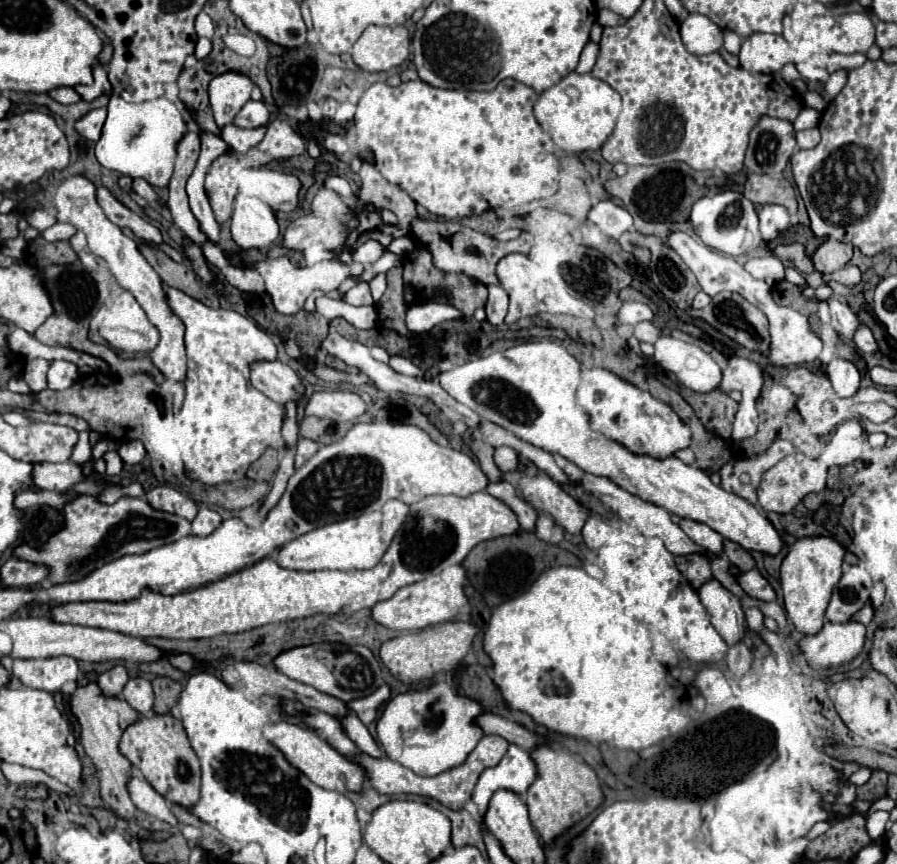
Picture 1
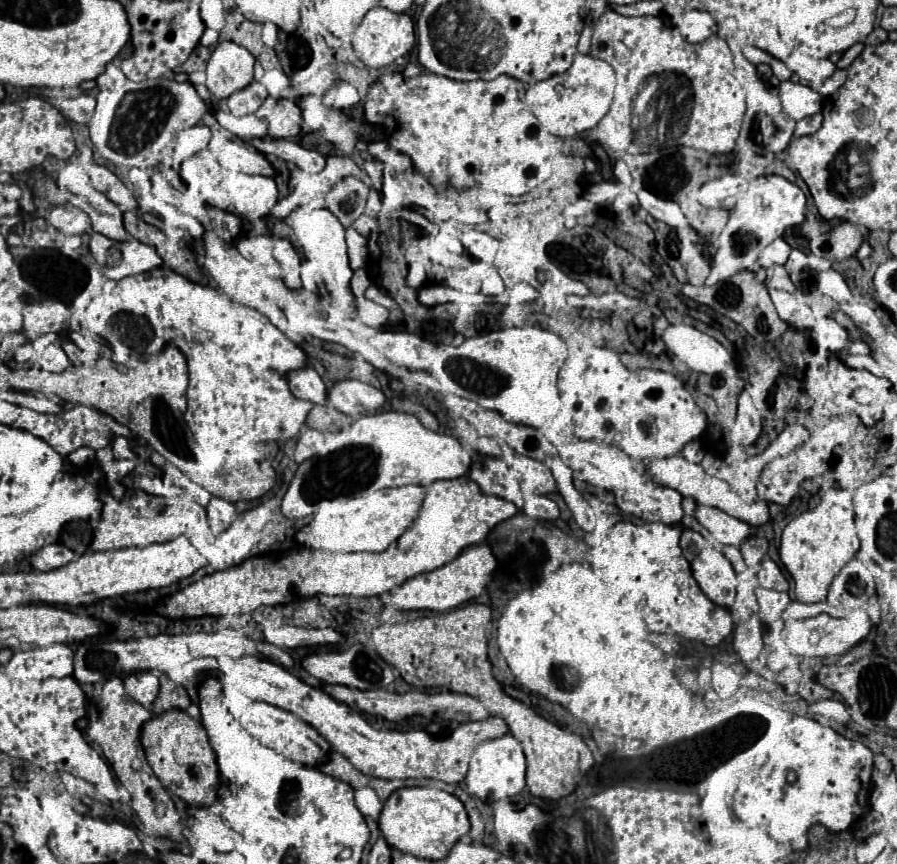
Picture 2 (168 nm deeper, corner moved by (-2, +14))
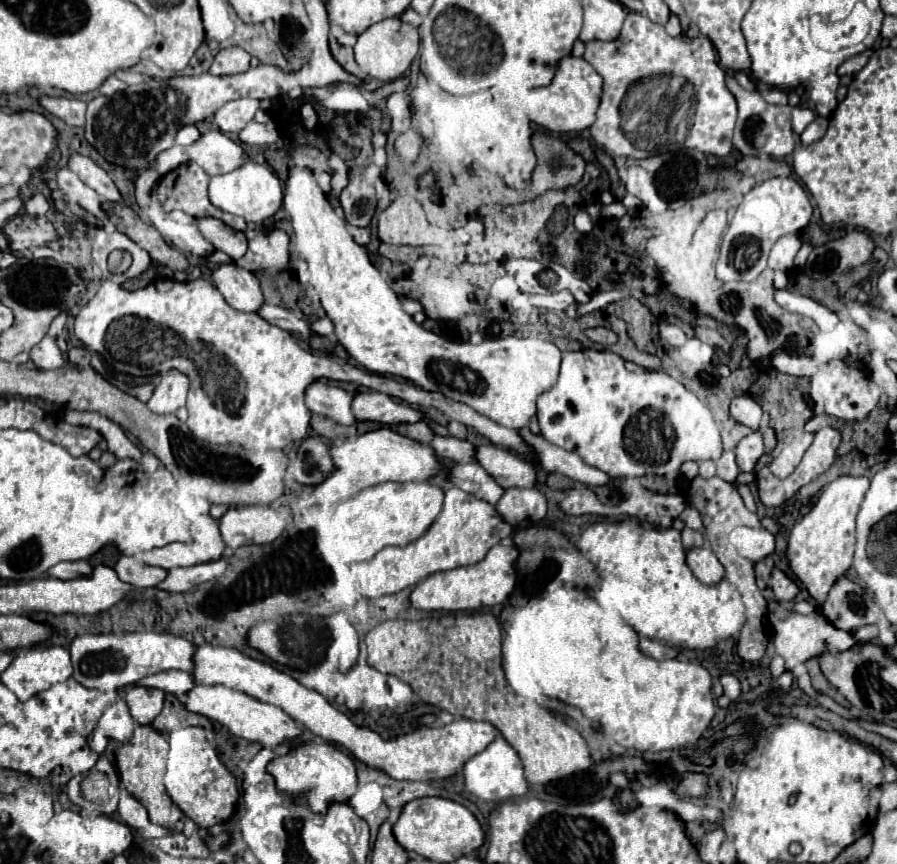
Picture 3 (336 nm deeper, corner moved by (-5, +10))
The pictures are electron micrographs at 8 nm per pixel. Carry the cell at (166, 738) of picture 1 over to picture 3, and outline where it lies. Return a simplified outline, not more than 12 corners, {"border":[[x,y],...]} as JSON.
{"border":[[202,727],[168,733],[164,785],[200,829],[240,797]]}

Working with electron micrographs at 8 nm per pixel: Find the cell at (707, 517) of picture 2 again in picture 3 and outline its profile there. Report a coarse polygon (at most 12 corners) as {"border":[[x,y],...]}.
{"border":[[738,527],[730,537],[740,555],[758,563],[774,553],[764,527]]}

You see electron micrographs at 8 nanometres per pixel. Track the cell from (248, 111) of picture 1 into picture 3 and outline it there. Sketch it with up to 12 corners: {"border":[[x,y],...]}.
{"border":[[236,99],[214,113],[224,133],[238,133],[254,119],[260,101]]}

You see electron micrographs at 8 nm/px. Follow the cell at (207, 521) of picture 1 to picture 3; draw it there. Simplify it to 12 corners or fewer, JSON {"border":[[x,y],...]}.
{"border":[[234,507],[220,519],[230,549],[268,545],[284,531],[276,511]]}

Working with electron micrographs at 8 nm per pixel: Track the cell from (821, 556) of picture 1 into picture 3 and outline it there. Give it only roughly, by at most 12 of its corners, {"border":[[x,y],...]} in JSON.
{"border":[[840,475],[788,533],[788,561],[822,603],[852,565],[870,479]]}

